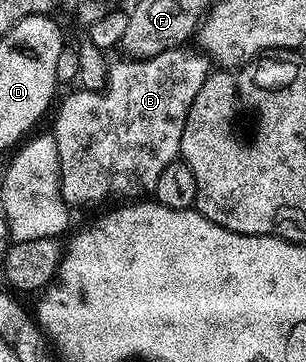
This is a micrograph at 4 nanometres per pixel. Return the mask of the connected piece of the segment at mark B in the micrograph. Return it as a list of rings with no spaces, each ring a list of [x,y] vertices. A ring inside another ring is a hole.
[[[180,47],[161,51],[161,55],[152,57],[136,57],[119,61],[110,66],[106,72],[106,85],[102,89],[85,89],[76,88],[76,93],[71,93],[63,102],[58,102],[55,113],[55,128],[53,134],[57,141],[58,154],[60,155],[60,193],[68,207],[75,205],[103,205],[106,201],[115,201],[111,203],[131,203],[136,199],[146,198],[154,194],[157,187],[157,179],[161,179],[161,173],[165,171],[171,163],[180,156],[179,148],[181,147],[181,135],[185,131],[185,123],[193,107],[193,101],[197,99],[197,93],[205,83],[205,79],[213,72],[213,61],[206,52],[191,49],[192,47]]]

